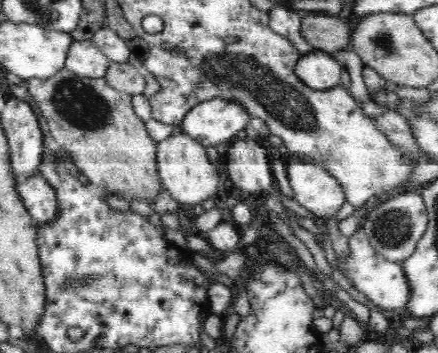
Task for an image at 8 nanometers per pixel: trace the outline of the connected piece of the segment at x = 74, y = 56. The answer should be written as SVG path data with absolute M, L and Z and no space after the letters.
M74 40L64 68L79 76L101 78L108 71L110 60L89 40Z

